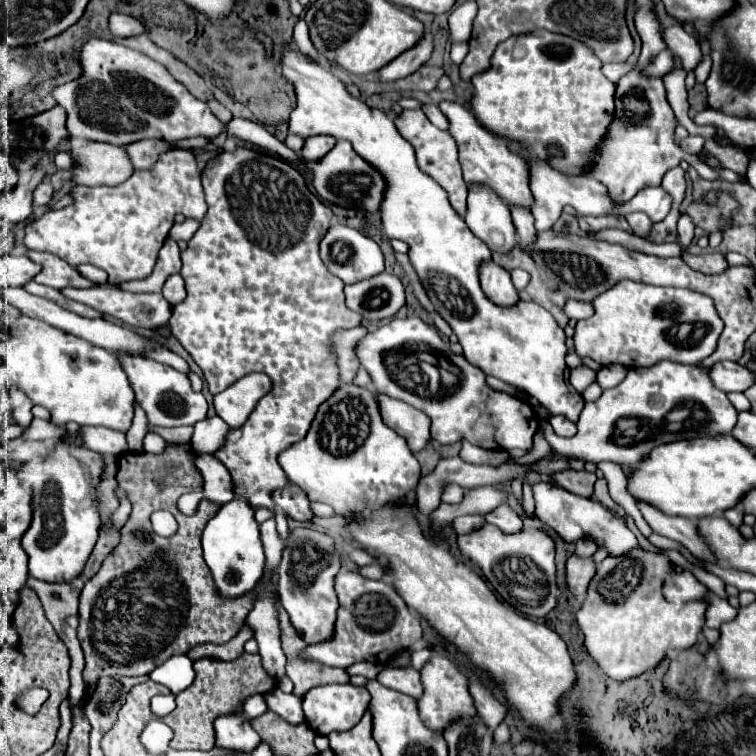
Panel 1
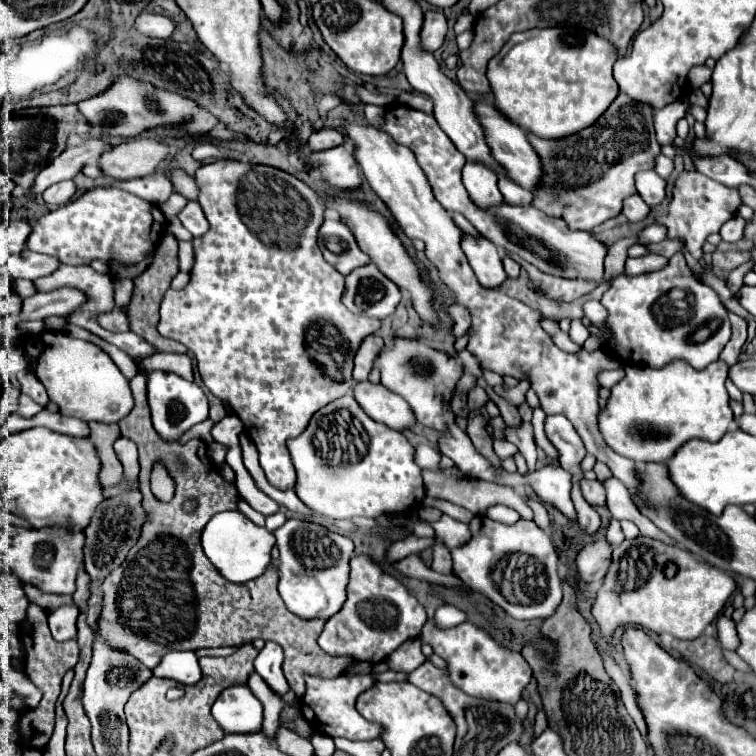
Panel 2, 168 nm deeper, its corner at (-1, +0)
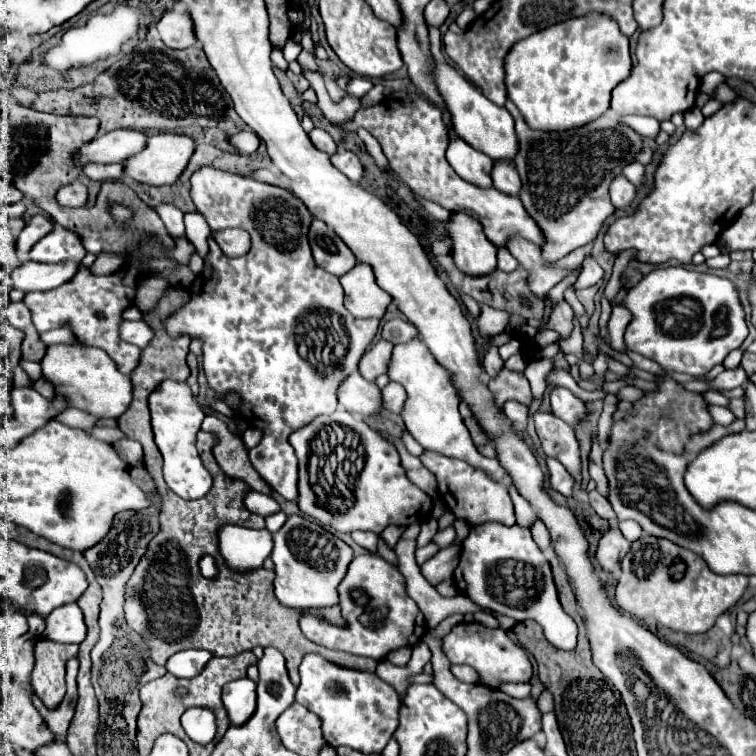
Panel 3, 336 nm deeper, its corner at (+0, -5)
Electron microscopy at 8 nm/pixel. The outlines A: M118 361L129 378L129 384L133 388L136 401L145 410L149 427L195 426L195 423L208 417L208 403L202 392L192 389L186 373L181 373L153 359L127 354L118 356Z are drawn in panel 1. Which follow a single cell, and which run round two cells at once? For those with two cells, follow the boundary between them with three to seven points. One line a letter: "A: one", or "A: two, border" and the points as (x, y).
A: one

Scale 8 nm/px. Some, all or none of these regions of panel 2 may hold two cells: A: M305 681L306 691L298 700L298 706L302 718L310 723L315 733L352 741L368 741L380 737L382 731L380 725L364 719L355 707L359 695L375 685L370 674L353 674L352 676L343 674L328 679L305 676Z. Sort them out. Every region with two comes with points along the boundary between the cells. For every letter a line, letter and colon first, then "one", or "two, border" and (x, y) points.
A: one

